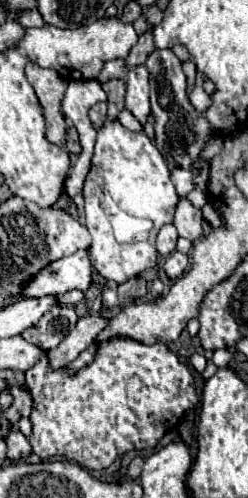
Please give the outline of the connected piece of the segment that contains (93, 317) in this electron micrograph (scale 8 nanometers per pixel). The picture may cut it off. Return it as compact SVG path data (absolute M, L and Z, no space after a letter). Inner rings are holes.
M102 312L82 316L78 320L76 328L62 340L62 344L48 352L50 366L60 368L60 366L66 366L72 360L76 360L78 354L84 352L96 340L96 336L106 328L108 322L110 322L110 318L106 318Z

